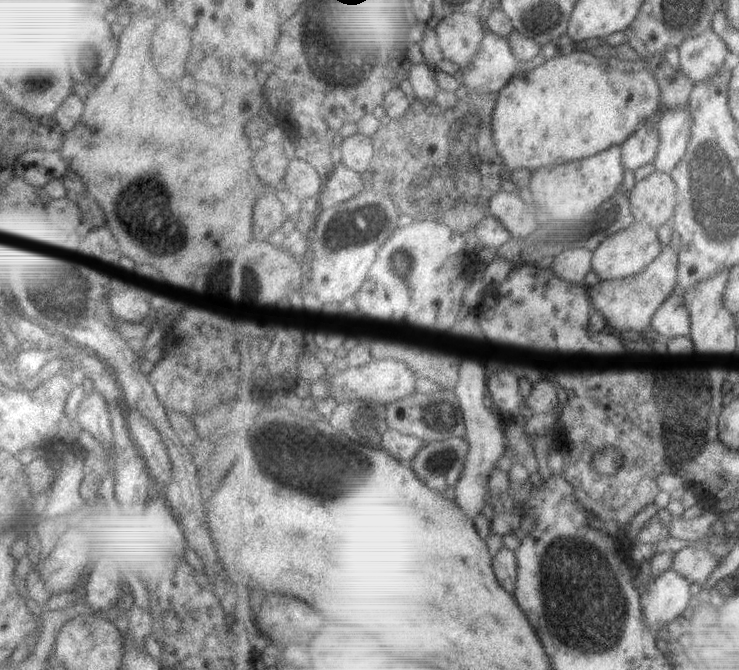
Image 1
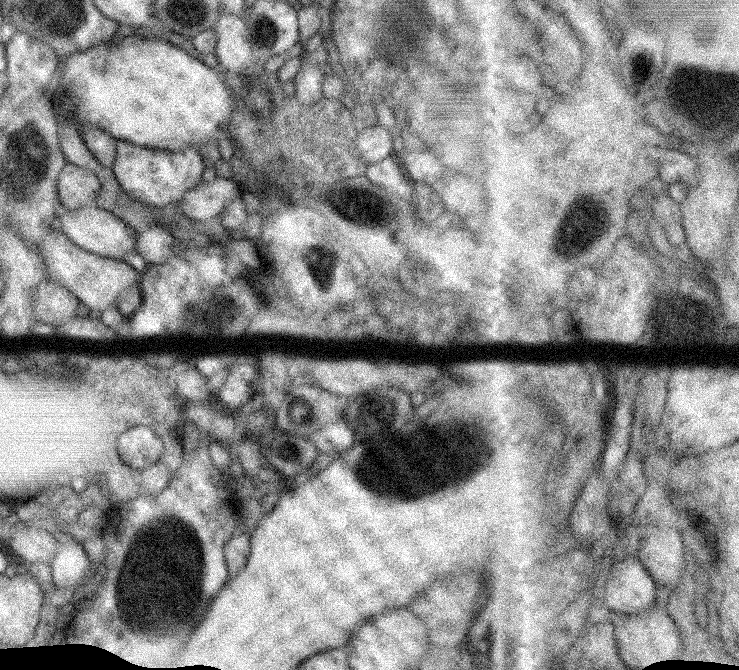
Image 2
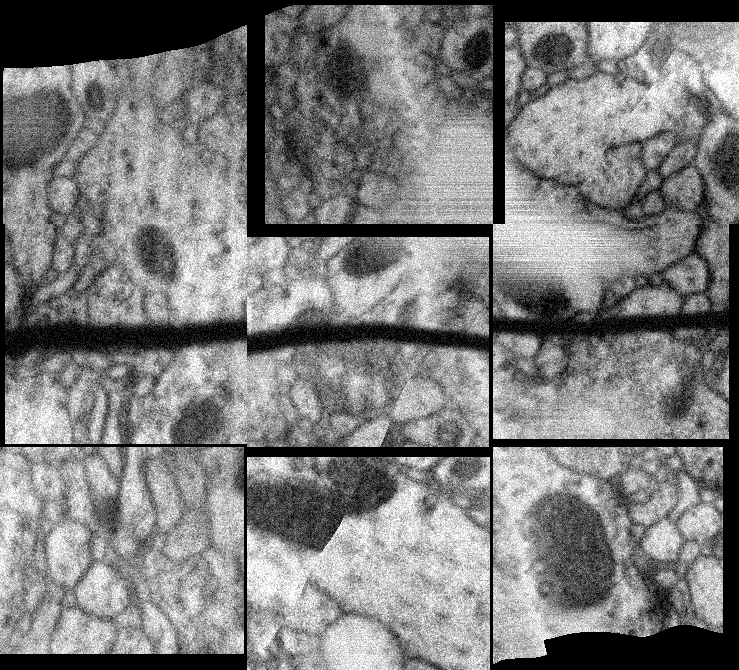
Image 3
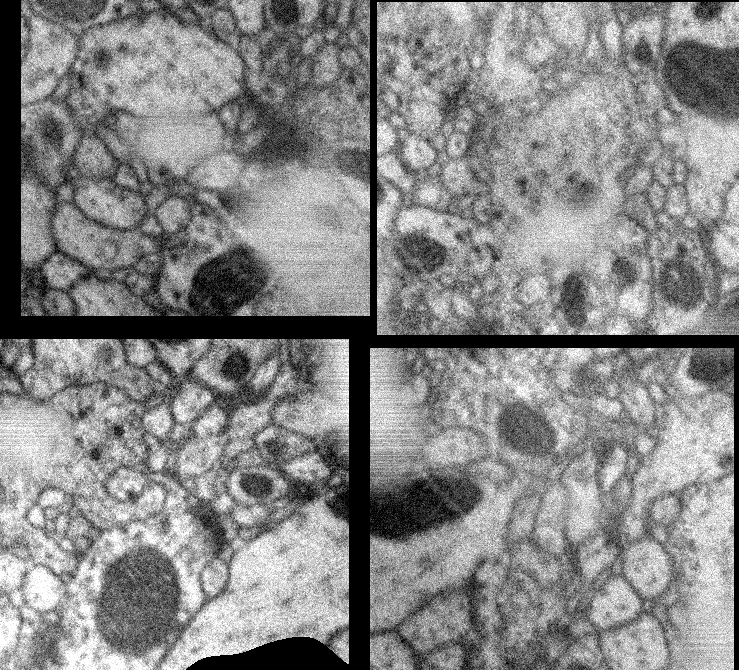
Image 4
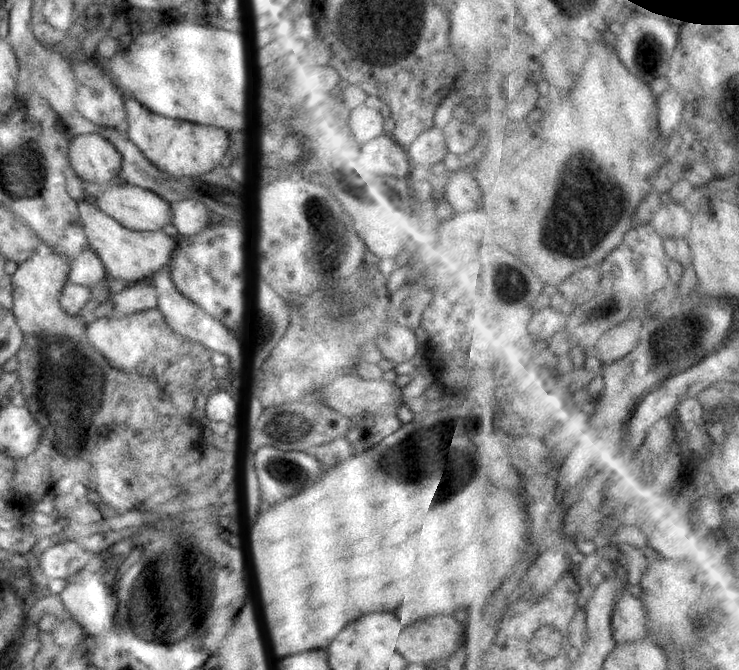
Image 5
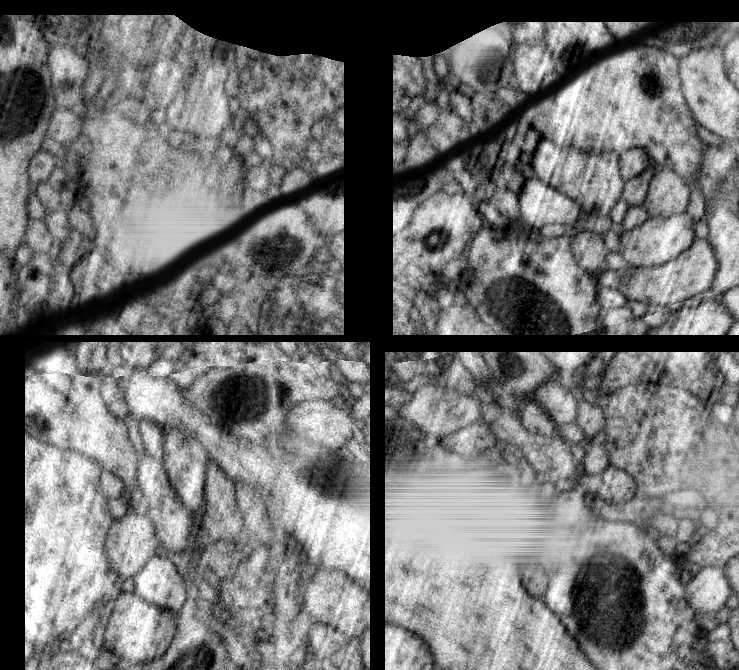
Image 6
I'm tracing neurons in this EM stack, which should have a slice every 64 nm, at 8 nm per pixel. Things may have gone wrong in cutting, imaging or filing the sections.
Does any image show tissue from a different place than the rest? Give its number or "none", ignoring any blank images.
none

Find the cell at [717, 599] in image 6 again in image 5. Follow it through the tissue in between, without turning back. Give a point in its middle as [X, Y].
[93, 607]

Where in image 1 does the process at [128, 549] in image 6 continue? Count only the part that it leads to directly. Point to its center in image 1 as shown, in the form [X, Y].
[61, 572]

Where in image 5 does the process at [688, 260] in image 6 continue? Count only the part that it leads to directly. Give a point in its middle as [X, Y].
[132, 257]

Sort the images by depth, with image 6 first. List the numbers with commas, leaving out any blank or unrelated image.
6, 4, 3, 2, 1, 5

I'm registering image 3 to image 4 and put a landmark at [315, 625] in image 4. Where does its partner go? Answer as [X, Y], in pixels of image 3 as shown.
[412, 612]

